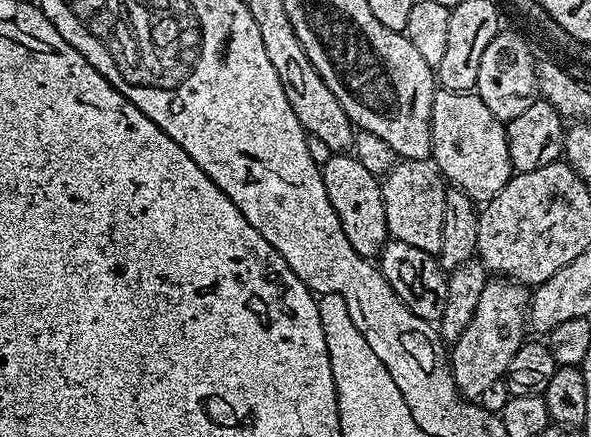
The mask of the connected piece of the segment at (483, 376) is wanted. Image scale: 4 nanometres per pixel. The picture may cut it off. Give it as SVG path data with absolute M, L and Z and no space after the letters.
M510 280L488 281L485 292L481 292L481 300L477 304L477 312L473 312L473 320L469 320L469 328L461 332L461 336L450 347L449 361L451 375L455 377L455 387L468 400L478 400L481 392L486 392L492 384L497 384L506 375L509 360L517 356L517 348L521 348L525 335L529 330L529 290L521 282Z

